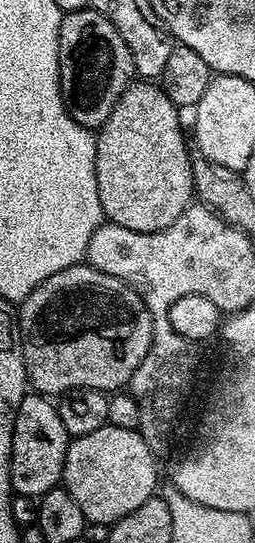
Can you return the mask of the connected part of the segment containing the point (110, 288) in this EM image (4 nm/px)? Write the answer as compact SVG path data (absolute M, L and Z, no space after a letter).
M79 263L68 267L64 271L56 271L44 283L35 287L27 297L17 306L16 320L18 323L18 336L22 338L22 358L26 364L26 375L31 386L34 385L39 394L61 395L70 389L98 389L101 393L109 394L110 389L118 389L129 382L131 374L144 359L144 355L150 350L150 344L154 342L154 321L150 318L150 312L146 310L146 304L138 298L138 292L131 289L120 279L112 275L104 275L104 271L93 269L89 263Z

